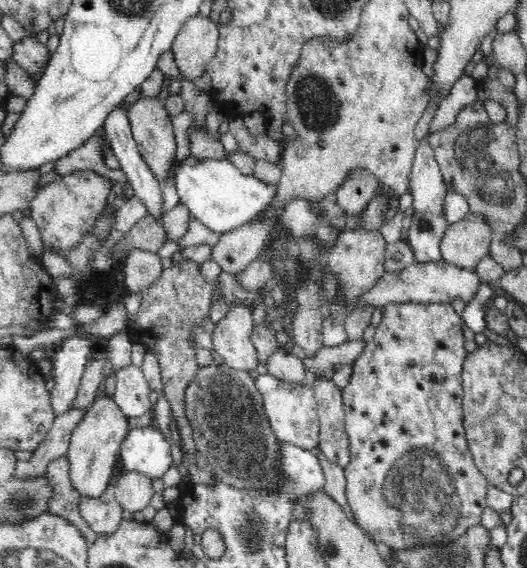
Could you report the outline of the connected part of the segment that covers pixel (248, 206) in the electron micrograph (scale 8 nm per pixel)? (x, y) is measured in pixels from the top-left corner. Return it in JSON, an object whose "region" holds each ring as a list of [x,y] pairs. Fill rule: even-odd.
{"region":[[[191,155],[183,162],[175,159],[170,172],[174,175],[179,203],[184,204],[202,225],[220,234],[251,223],[267,211],[272,199],[276,198],[277,186],[258,180],[254,174],[242,174],[228,160],[200,159]]]}

